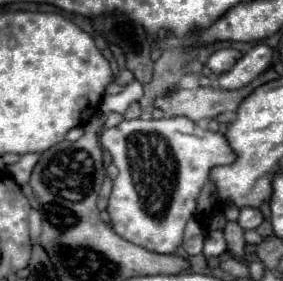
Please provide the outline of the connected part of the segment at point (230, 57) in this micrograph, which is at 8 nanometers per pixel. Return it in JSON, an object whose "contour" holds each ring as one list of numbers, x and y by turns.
{"contour":[[224,47,224,49,218,49,216,53,210,55,210,59,208,59,208,67,212,69,212,73,220,75,220,73,228,71,240,57,242,57,240,51,232,49,232,47]]}

